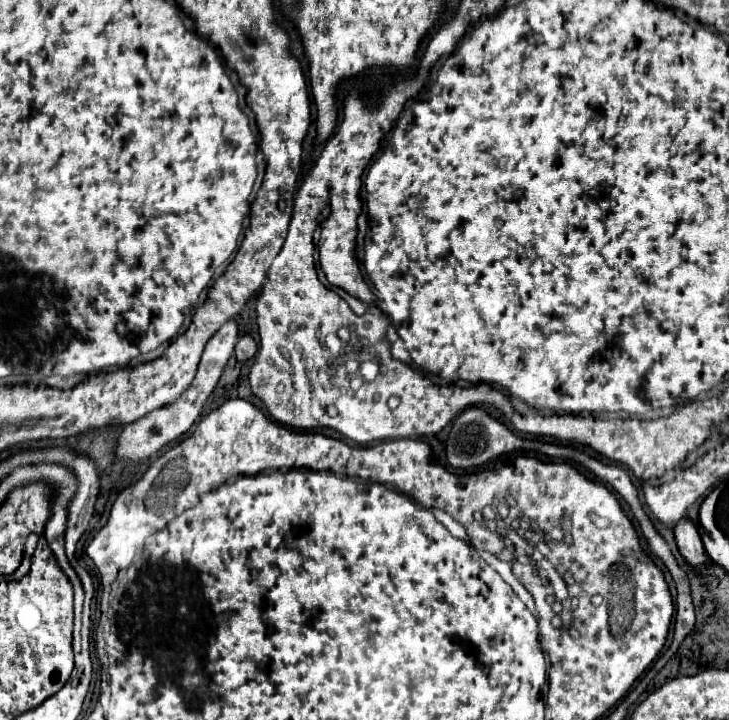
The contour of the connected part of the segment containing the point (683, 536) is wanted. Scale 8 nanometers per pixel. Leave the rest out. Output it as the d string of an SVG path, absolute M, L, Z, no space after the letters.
M679 519L679 523L675 523L675 527L673 527L673 533L677 539L679 551L687 559L687 563L703 569L709 559L705 555L701 537L697 535L697 527L689 519Z

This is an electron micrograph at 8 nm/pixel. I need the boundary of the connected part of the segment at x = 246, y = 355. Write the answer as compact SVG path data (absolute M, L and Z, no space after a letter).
M243 335L239 337L237 345L235 345L235 355L237 355L237 361L247 361L251 359L253 355L257 353L257 343L251 335Z

